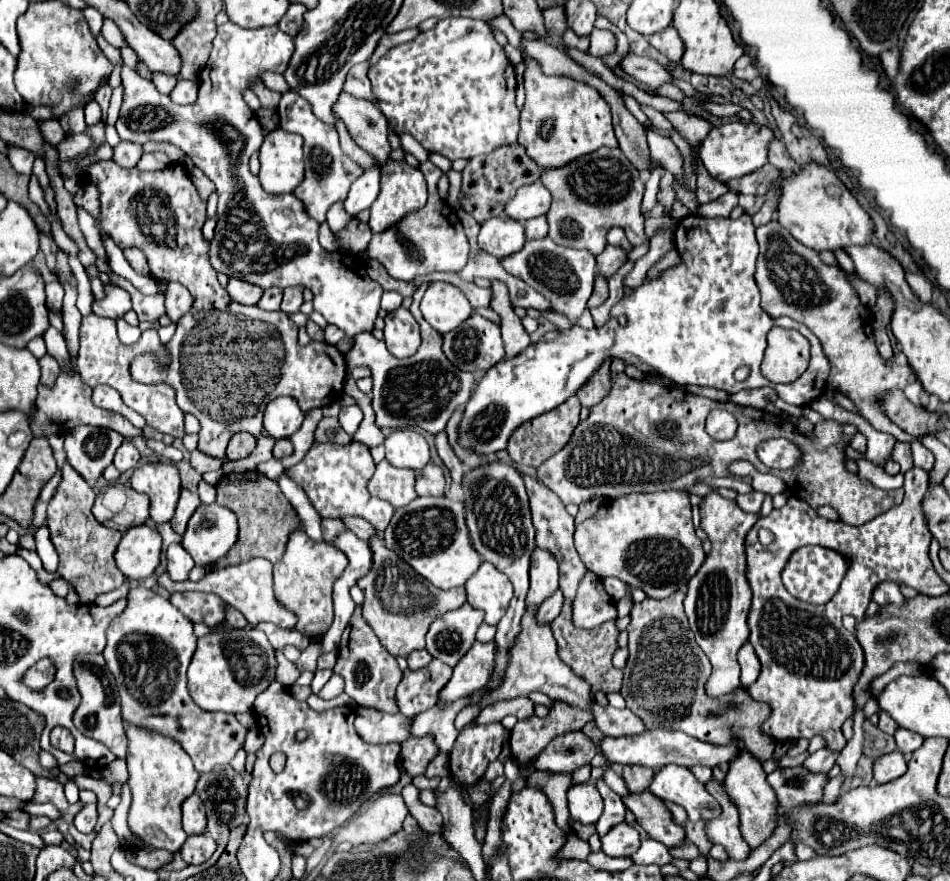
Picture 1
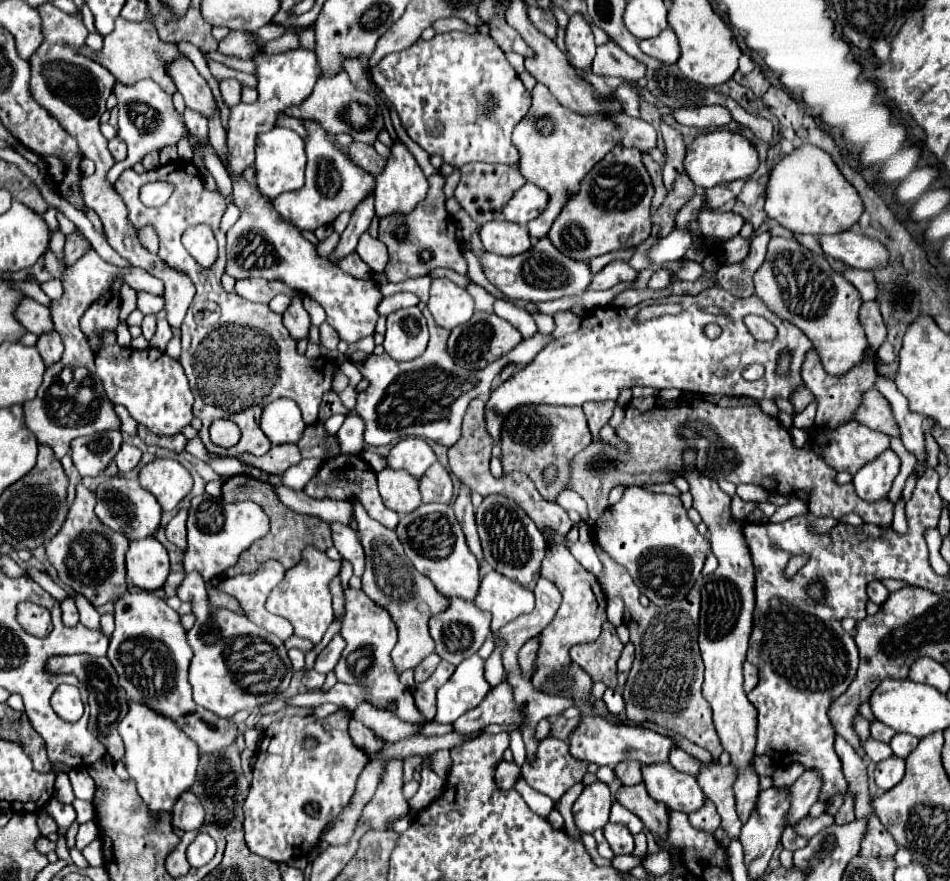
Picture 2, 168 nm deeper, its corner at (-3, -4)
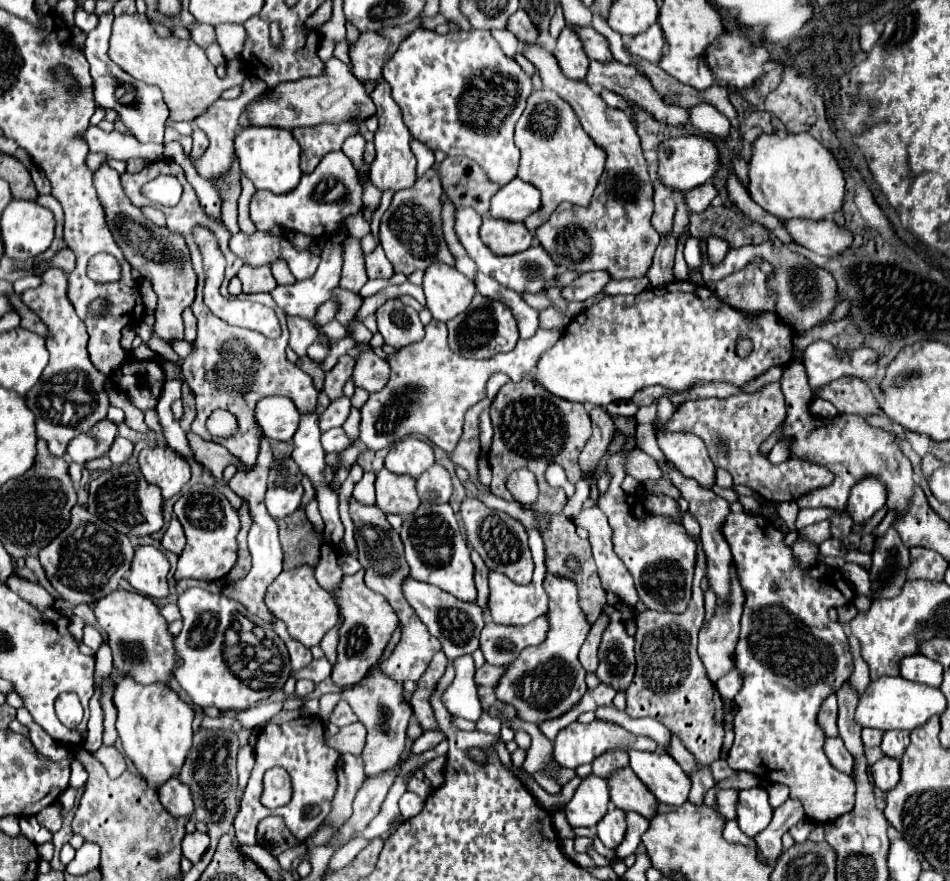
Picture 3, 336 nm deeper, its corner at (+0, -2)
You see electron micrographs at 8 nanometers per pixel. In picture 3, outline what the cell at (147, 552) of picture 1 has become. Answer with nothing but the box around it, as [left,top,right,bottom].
[128,546,170,598]

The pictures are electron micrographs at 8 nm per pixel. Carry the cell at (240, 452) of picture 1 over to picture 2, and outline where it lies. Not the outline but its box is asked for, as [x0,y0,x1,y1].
[235,444,301,474]

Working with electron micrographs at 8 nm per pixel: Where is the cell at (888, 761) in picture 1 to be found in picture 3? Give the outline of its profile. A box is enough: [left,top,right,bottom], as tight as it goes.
[872,758,900,792]

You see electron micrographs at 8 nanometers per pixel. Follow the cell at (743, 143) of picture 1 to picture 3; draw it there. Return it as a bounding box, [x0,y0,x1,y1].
[658,136,720,192]

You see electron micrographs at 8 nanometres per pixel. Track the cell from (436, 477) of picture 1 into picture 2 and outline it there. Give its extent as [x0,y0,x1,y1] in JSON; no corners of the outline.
[419,462,453,502]

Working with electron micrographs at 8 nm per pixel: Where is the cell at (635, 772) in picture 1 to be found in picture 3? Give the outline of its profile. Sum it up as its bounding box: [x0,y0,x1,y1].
[592,750,628,778]

